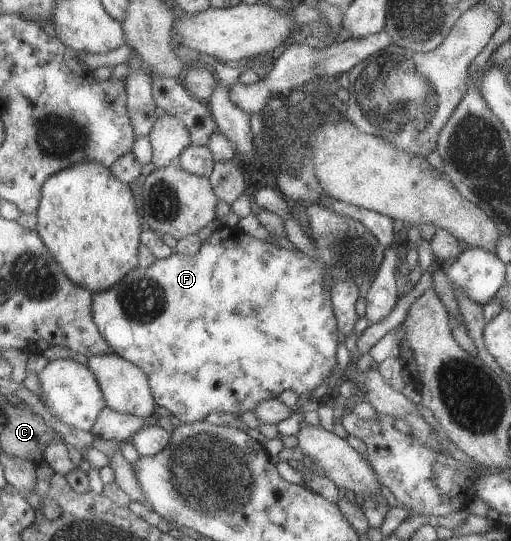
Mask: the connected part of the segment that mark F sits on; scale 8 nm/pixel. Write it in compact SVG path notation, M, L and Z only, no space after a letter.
M222 225L220 229L217 229L210 237L207 237L202 241L202 247L199 249L199 252L194 255L186 255L185 253L175 252L166 259L156 259L150 267L134 268L133 272L125 275L117 284L114 284L110 289L105 289L104 291L98 292L94 295L94 319L96 320L97 326L100 328L101 334L109 341L109 344L112 345L115 353L120 354L122 357L125 357L127 360L133 361L137 366L140 366L150 378L150 386L153 391L154 399L157 401L157 404L167 408L176 422L179 423L194 423L204 421L211 412L225 412L232 413L236 415L242 415L244 412L253 411L256 409L264 400L269 400L275 398L285 392L287 389L292 389L295 391L299 398L301 398L301 404L304 404L306 401L312 398L311 392L323 382L333 375L335 372L335 366L345 365L345 362L341 359L342 345L339 343L339 332L340 328L338 325L338 318L336 317L336 312L334 311L334 304L332 299L331 288L327 290L323 286L323 273L328 274L326 264L324 263L323 258L320 254L317 254L317 258L309 258L304 253L301 256L296 256L295 252L291 252L288 248L283 246L280 248L280 245L275 242L266 242L264 240L255 238L252 234L246 233L240 226L229 227L227 225Z

